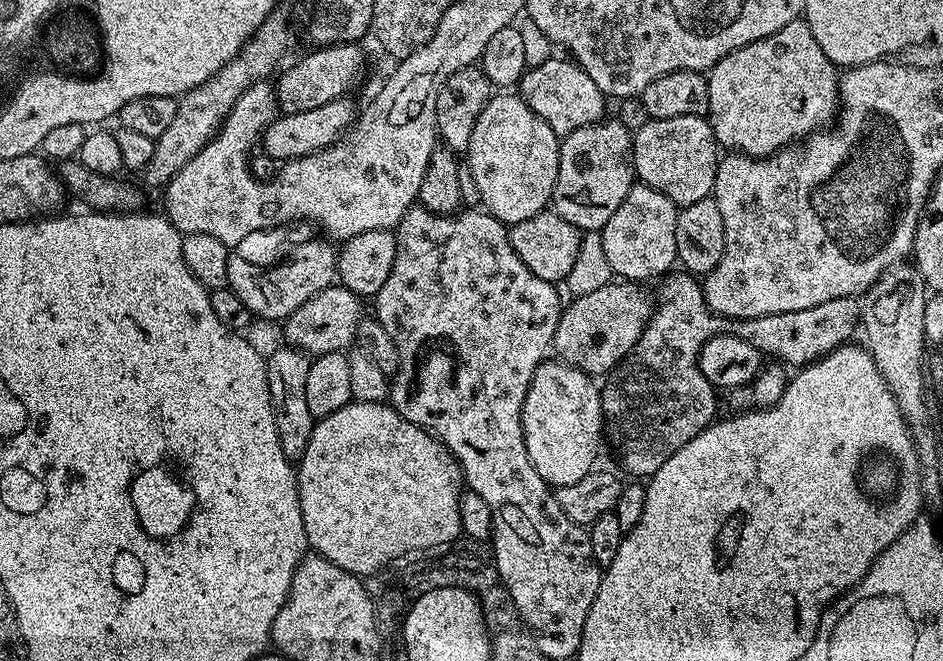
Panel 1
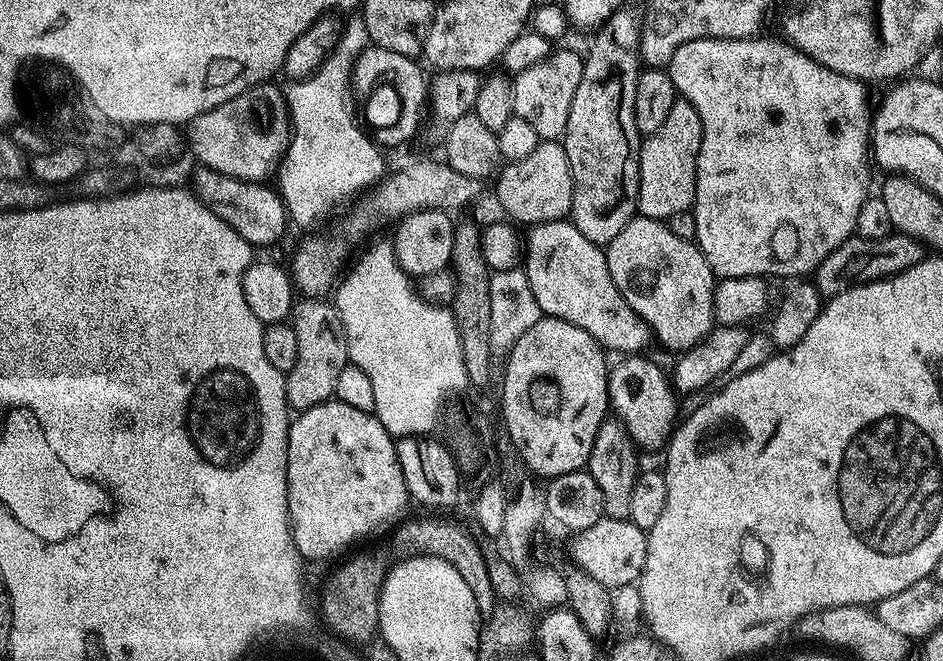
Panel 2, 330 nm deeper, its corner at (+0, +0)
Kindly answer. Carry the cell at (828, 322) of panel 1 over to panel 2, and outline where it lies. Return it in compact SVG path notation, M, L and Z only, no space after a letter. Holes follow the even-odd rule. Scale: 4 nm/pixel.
M853 234L816 267L814 283L821 297L831 298L847 292L858 284L869 284L875 280L885 280L888 276L896 276L900 272L910 270L918 261L925 259L926 249L914 238L889 234L882 238L866 238Z

